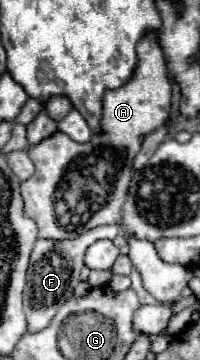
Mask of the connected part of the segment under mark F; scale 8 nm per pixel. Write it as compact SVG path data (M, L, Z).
M101 225L95 229L89 229L75 239L63 239L63 241L53 241L53 239L37 239L33 251L31 251L31 263L27 271L27 287L25 287L25 315L29 323L29 333L45 329L51 319L55 317L57 309L73 295L75 285L81 281L79 273L83 269L83 255L87 247L99 239L115 239L119 233L119 225Z

